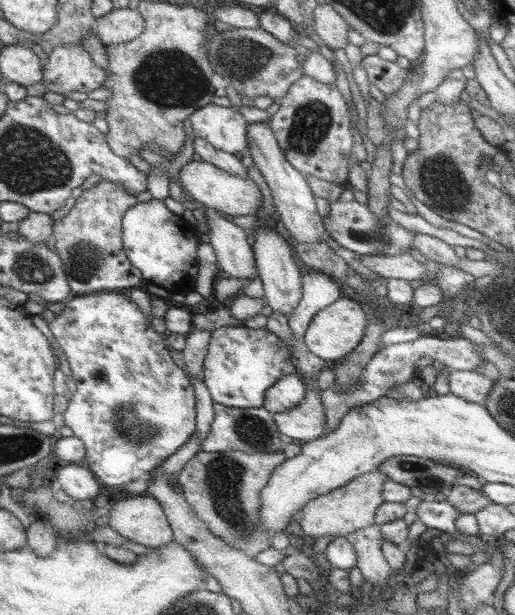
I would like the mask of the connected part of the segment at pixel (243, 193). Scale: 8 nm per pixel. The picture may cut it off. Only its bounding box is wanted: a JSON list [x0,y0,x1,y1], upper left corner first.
[179,160,264,216]

